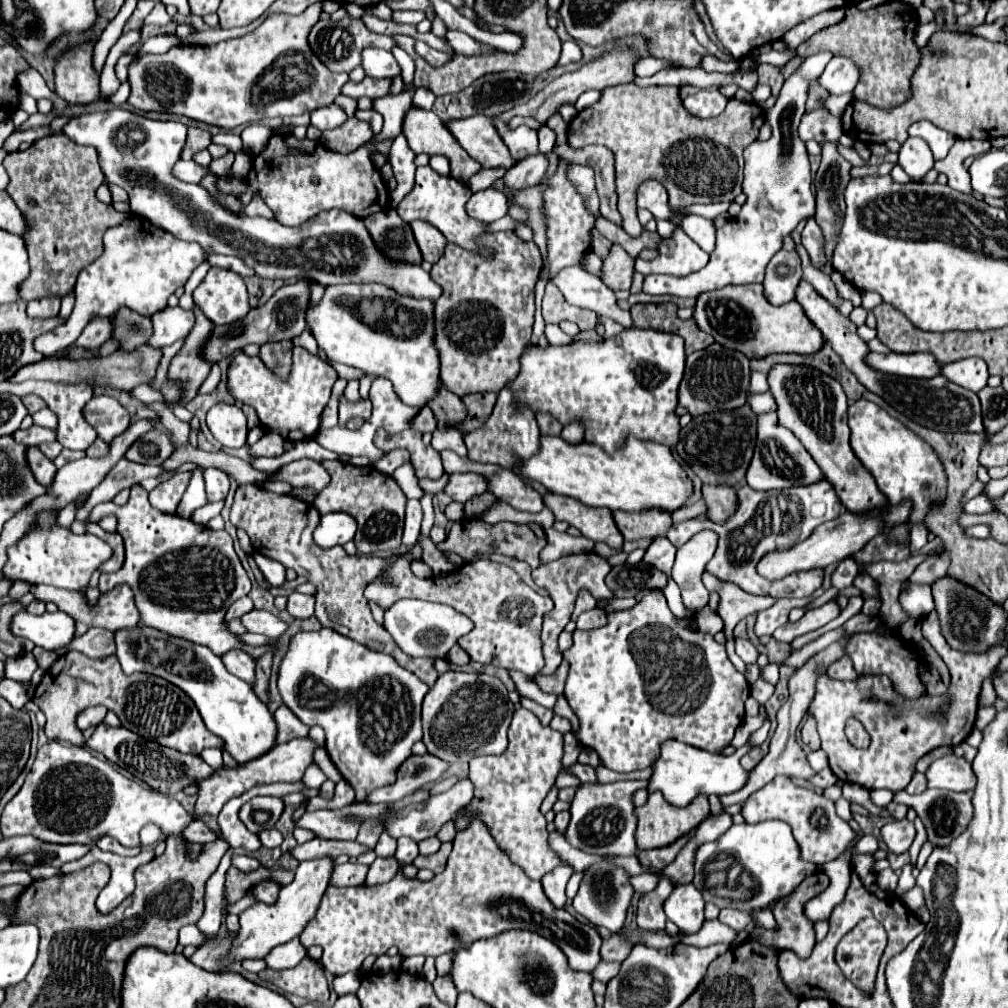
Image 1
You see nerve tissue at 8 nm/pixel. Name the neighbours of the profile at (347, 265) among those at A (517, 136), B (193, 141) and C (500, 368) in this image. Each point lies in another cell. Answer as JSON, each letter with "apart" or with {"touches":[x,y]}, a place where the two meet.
{"A":"apart","B":{"touches":[184,144]},"C":{"touches":[436,283]}}

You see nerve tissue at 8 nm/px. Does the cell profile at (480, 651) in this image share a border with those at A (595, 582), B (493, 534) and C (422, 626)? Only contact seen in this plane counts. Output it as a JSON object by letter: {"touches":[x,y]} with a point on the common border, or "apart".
{"A":{"touches":[542,624]},"B":{"touches":[476,556]},"C":{"touches":[440,603]}}

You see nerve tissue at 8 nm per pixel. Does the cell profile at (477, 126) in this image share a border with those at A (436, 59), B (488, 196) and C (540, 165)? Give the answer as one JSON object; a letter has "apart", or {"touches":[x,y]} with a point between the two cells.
{"A":"apart","B":"apart","C":{"touches":[512,166]}}

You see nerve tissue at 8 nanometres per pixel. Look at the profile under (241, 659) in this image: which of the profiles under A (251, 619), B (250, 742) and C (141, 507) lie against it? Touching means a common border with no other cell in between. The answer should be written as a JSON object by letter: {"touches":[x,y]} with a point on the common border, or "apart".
{"A":"apart","B":{"touches":[233,673]},"C":{"touches":[240,649]}}

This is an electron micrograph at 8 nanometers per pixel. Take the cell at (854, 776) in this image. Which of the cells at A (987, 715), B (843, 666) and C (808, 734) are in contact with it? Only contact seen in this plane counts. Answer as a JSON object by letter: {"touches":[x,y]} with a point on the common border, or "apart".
{"A":{"touches":[975,717]},"B":{"touches":[840,679]},"C":{"touches":[814,720]}}

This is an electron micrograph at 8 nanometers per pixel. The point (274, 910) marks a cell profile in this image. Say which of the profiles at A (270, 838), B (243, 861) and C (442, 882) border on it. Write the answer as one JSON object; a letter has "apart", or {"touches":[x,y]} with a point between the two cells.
{"A":"apart","B":"apart","C":{"touches":[315,911]}}

